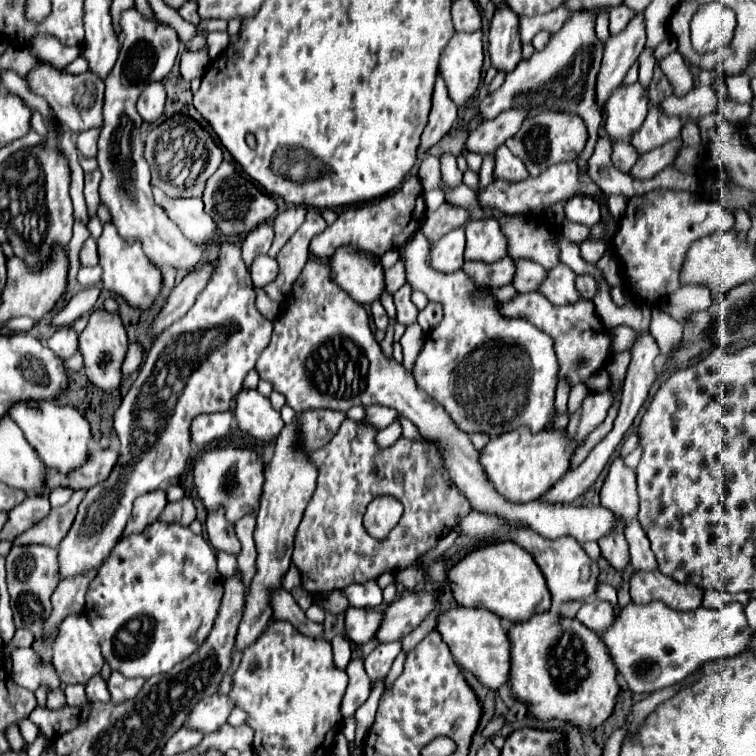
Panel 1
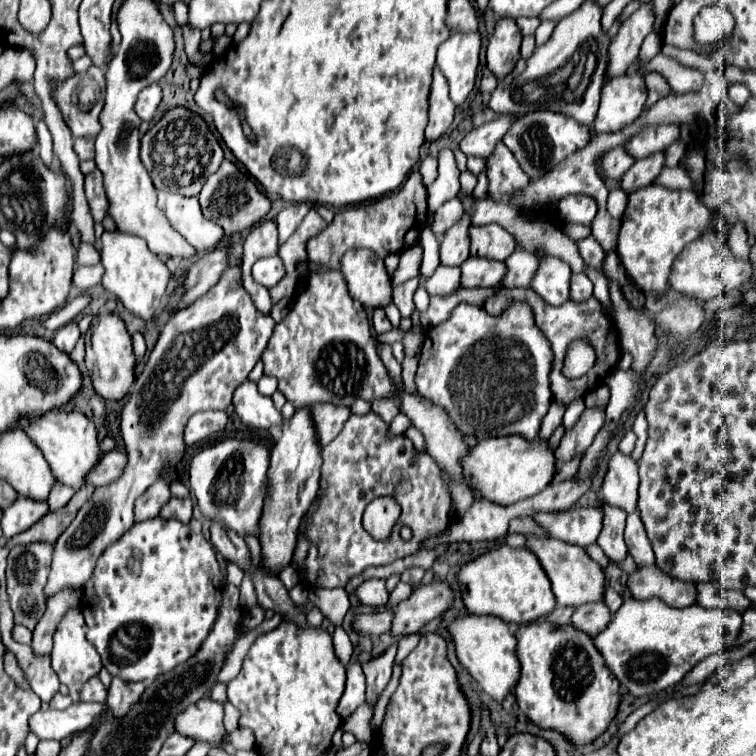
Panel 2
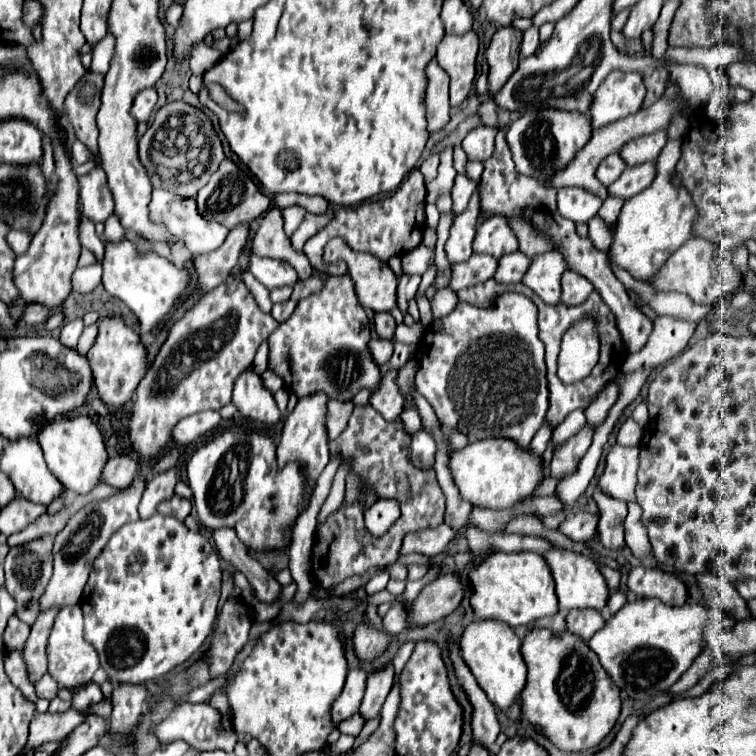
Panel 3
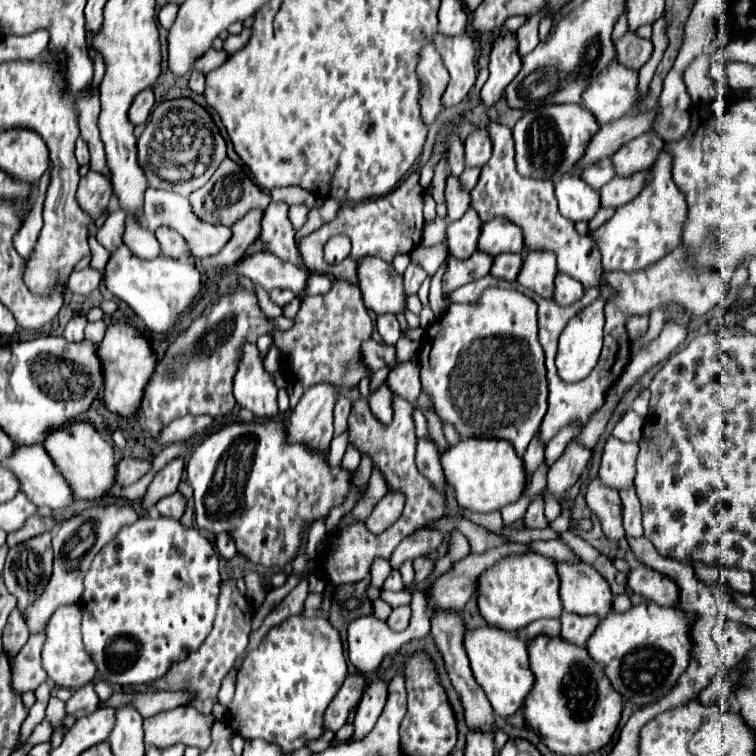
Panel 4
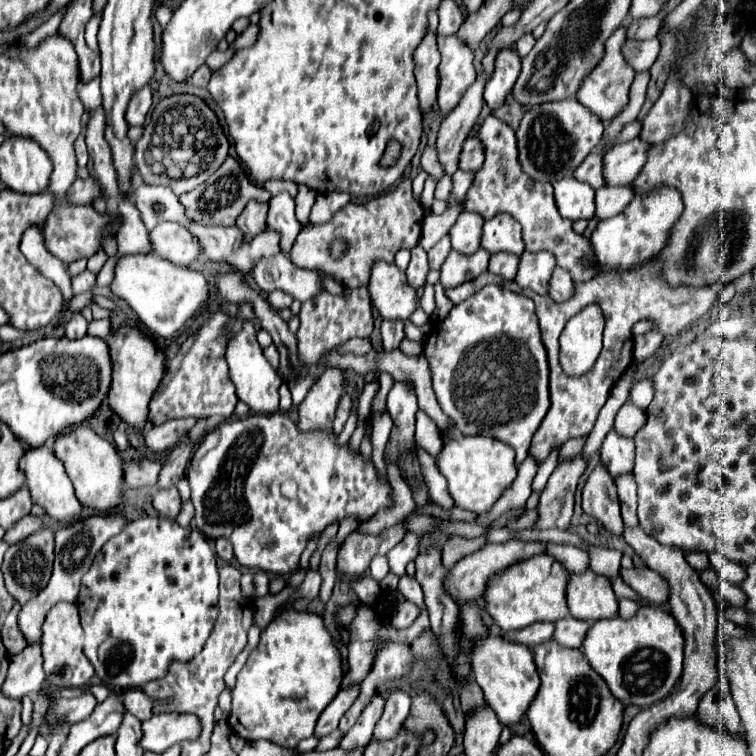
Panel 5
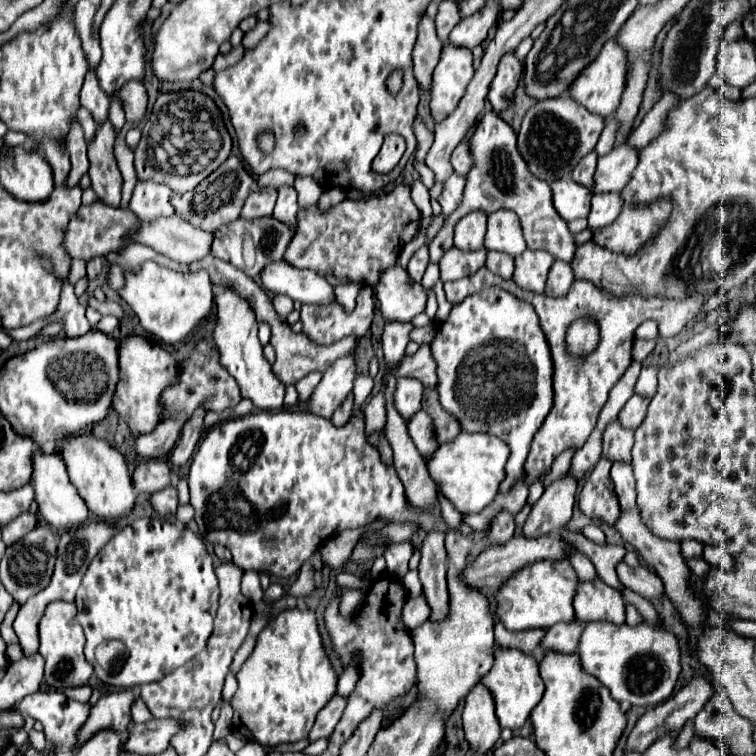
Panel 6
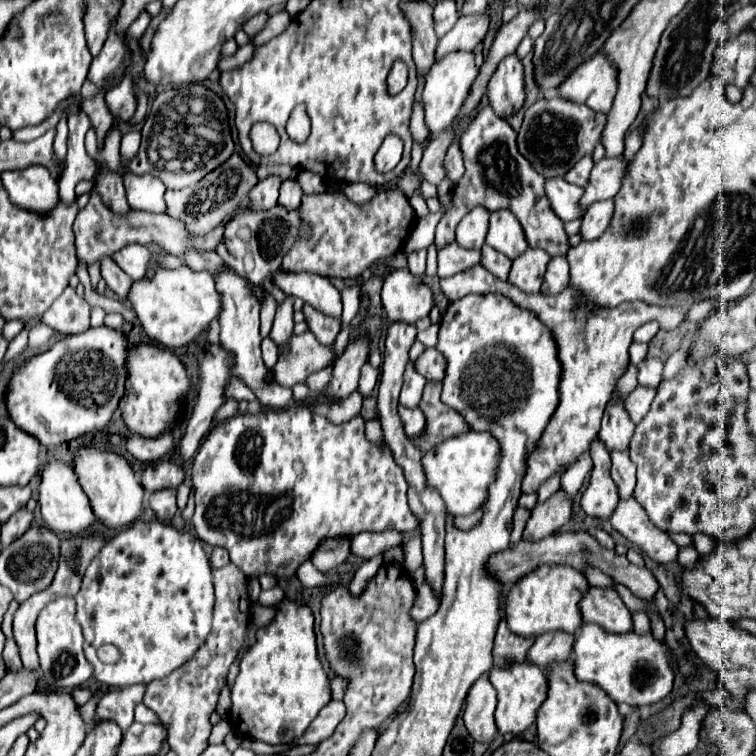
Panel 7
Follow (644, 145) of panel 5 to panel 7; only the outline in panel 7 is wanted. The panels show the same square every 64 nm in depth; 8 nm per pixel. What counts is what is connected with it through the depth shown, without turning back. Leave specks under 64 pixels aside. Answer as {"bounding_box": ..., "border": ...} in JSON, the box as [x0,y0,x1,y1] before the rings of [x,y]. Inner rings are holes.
{"bounding_box":[580,154,630,208],"border":[[[624,154],[616,156],[616,160],[602,158],[600,162],[596,162],[580,204],[584,208],[588,208],[596,200],[614,198],[616,192],[620,190],[620,184],[624,180],[624,172],[628,170],[628,164],[630,162],[624,158]]]}

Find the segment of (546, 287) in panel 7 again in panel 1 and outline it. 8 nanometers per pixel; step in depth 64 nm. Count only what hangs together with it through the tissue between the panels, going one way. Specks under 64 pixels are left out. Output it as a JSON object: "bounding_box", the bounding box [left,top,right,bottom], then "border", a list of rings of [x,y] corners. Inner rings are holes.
{"bounding_box":[576,274,600,300],"border":[[[582,274],[582,276],[576,278],[576,288],[578,288],[578,292],[580,292],[586,300],[592,300],[592,298],[596,296],[598,284],[600,284],[600,280],[594,278],[592,274]]]}

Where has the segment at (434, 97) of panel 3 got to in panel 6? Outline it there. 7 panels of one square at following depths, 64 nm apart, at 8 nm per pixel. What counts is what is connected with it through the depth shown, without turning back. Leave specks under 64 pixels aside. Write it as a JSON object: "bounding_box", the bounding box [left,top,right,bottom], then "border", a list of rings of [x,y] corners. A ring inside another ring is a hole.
{"bounding_box":[412,16,442,92],"border":[[[424,16],[418,28],[418,42],[414,46],[412,52],[412,60],[414,60],[414,76],[418,80],[418,86],[428,92],[428,88],[432,88],[432,72],[440,60],[440,46],[442,42],[438,42],[436,30],[434,30],[434,22]]]}

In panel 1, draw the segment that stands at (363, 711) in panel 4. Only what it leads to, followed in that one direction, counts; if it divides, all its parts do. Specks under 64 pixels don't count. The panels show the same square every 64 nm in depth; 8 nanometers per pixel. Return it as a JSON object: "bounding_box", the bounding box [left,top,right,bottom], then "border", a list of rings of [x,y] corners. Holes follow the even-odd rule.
{"bounding_box":[364,640,402,680],"border":[[[396,640],[396,642],[386,642],[386,644],[380,644],[376,646],[368,658],[364,658],[364,666],[366,666],[366,672],[368,676],[374,680],[378,678],[386,678],[394,658],[398,656],[398,652],[402,650],[402,642]]]}

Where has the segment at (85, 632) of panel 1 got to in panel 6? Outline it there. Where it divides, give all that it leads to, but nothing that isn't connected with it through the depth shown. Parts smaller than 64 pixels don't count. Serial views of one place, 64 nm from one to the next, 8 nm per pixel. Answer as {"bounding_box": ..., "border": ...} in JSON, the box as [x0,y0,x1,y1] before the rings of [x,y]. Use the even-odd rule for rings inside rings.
{"bounding_box":[40,602,92,690],"border":[[[52,602],[48,604],[42,620],[40,620],[40,654],[46,660],[44,668],[44,680],[48,686],[56,690],[72,688],[72,686],[84,686],[88,684],[92,676],[92,664],[84,658],[84,632],[80,624],[76,622],[76,604],[72,602]]]}

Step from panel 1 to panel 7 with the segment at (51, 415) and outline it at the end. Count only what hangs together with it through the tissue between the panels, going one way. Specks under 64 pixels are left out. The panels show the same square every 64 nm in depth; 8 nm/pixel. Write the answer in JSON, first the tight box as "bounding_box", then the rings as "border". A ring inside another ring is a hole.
{"bounding_box":[72,446,144,528],"border":[[[80,446],[74,452],[72,468],[76,472],[78,482],[82,484],[82,490],[90,500],[92,512],[102,524],[106,524],[108,528],[120,528],[120,526],[128,526],[134,518],[140,516],[144,490],[124,456],[96,446]]]}

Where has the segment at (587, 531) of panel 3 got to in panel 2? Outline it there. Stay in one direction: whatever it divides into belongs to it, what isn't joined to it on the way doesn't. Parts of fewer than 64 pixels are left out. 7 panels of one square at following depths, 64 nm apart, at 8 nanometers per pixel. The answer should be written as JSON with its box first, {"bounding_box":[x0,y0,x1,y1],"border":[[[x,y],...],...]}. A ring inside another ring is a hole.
{"bounding_box":[530,508,604,548],"border":[[[570,508],[568,512],[536,512],[530,516],[550,538],[566,540],[582,548],[596,542],[602,532],[604,512],[598,508]]]}

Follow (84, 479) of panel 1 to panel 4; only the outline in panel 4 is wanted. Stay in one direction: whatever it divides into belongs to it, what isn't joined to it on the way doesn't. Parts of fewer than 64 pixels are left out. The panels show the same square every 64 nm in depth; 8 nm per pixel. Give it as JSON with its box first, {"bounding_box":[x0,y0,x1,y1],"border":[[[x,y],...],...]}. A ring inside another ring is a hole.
{"bounding_box":[116,458,150,486],"border":[[[120,458],[116,462],[116,484],[130,486],[150,470],[150,462],[136,458]]]}

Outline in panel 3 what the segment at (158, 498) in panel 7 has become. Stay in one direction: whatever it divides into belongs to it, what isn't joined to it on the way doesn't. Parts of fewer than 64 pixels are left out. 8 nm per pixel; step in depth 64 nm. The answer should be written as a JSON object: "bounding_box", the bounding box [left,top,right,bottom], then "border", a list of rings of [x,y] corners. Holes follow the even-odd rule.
{"bounding_box":[158,496,192,522],"border":[[[172,496],[170,500],[164,500],[160,506],[158,506],[158,512],[162,516],[174,516],[178,518],[180,522],[186,520],[186,516],[190,514],[192,510],[192,502],[186,500],[186,498],[180,498],[180,496]]]}

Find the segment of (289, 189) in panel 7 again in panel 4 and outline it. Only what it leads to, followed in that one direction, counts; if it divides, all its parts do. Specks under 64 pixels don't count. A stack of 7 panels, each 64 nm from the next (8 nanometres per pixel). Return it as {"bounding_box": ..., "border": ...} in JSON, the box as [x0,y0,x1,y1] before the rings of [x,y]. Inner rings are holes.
{"bounding_box":[258,202,304,268],"border":[[[270,202],[262,216],[262,230],[258,236],[264,244],[264,250],[276,254],[283,261],[304,268],[304,260],[294,242],[294,228],[288,220],[288,206]]]}

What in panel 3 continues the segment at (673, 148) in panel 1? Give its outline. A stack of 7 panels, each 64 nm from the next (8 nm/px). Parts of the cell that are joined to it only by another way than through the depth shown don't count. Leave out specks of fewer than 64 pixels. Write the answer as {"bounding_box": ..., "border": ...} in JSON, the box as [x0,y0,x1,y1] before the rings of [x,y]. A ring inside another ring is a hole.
{"bounding_box":[608,160,656,198],"border":[[[656,160],[648,164],[638,164],[636,168],[626,168],[620,176],[620,180],[612,182],[608,186],[608,192],[618,198],[632,198],[640,190],[648,188],[652,180],[656,178]]]}

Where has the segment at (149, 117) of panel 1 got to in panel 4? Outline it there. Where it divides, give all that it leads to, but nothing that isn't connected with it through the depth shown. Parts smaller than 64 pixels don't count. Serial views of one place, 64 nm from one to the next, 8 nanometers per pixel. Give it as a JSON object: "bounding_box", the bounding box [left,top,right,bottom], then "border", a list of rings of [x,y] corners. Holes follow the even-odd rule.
{"bounding_box":[128,88,156,124],"border":[[[152,88],[142,90],[142,92],[134,98],[134,102],[132,102],[132,106],[130,106],[130,112],[128,112],[132,124],[144,124],[144,122],[148,120],[148,116],[150,116],[154,104],[156,104],[156,100],[154,100]]]}

